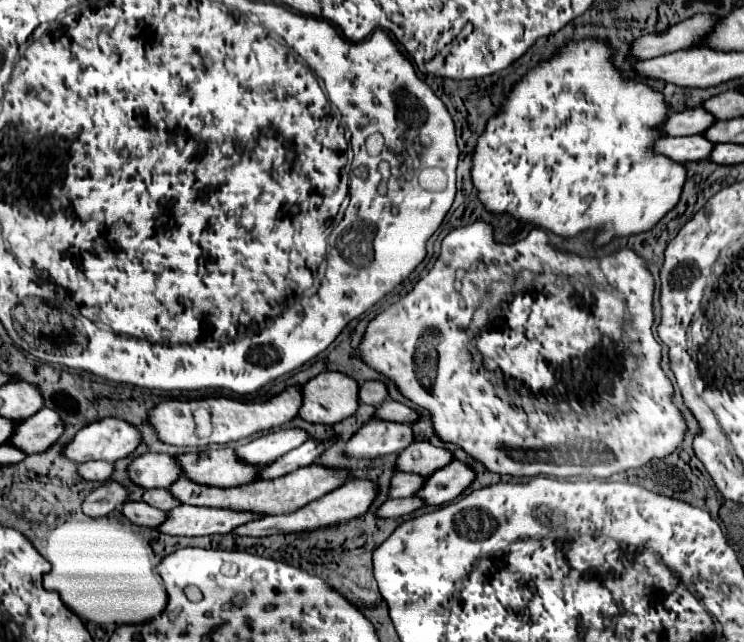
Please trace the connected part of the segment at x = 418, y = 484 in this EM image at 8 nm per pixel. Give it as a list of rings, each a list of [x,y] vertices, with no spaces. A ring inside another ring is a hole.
[[[397,473],[391,479],[391,497],[409,497],[415,495],[417,489],[421,489],[425,485],[427,477],[421,477],[419,473]]]

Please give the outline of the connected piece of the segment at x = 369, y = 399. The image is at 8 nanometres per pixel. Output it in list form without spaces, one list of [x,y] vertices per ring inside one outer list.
[[[365,381],[359,391],[359,403],[381,405],[383,399],[387,399],[387,395],[387,385],[383,381]]]

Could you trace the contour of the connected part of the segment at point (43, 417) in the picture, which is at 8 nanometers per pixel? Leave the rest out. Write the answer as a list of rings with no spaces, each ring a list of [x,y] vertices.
[[[41,409],[37,415],[17,425],[17,431],[13,433],[13,439],[9,443],[21,447],[21,451],[25,453],[41,453],[53,443],[57,443],[63,431],[63,417],[53,409]]]

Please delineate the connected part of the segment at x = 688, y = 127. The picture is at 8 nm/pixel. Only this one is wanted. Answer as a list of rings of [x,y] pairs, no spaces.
[[[697,107],[697,109],[669,115],[669,119],[665,123],[665,133],[669,133],[669,135],[701,135],[715,121],[717,119],[707,109]]]

